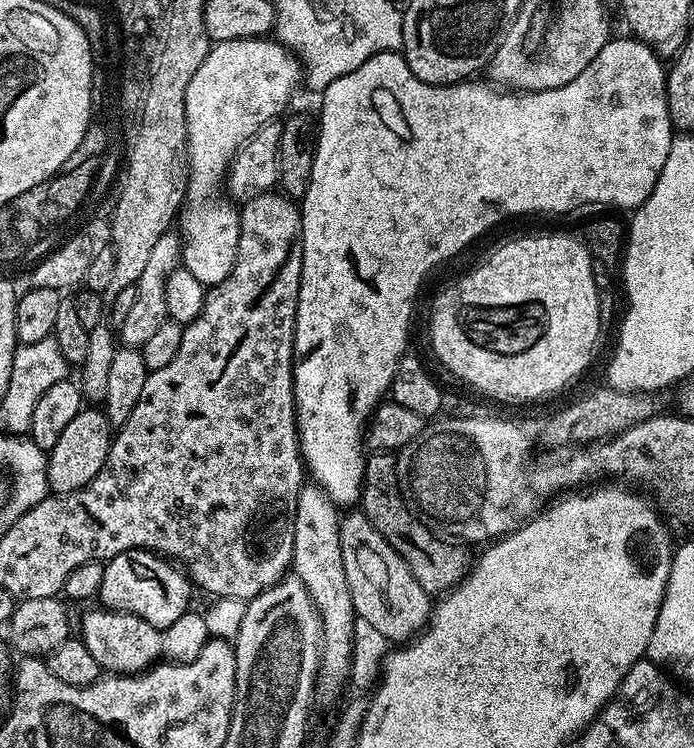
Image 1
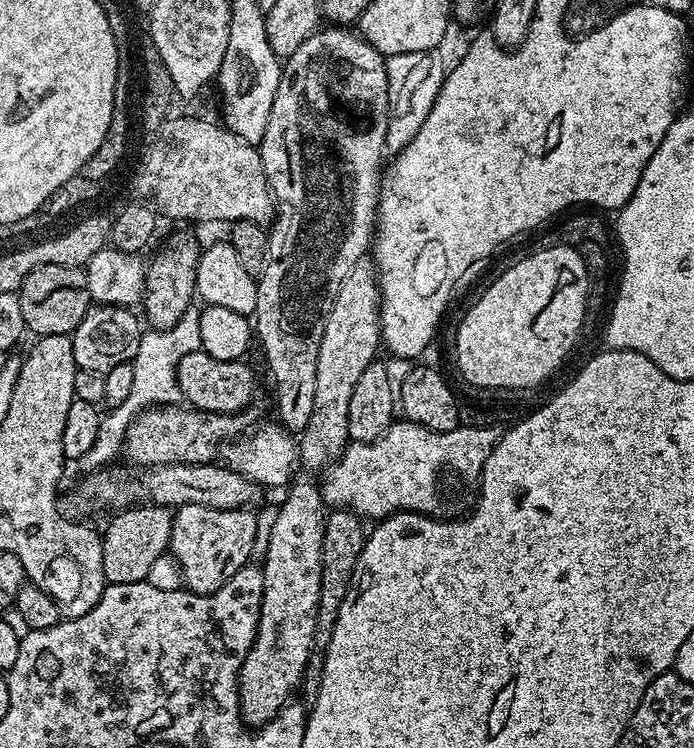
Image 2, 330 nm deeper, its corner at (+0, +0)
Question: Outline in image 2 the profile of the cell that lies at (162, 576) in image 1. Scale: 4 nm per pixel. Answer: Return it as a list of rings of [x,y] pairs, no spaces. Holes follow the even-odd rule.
[[[181,504],[172,518],[172,533],[168,547],[170,556],[180,567],[183,587],[190,592],[210,594],[216,592],[238,570],[253,559],[252,546],[256,533],[255,511],[246,508],[211,508],[197,504]]]

